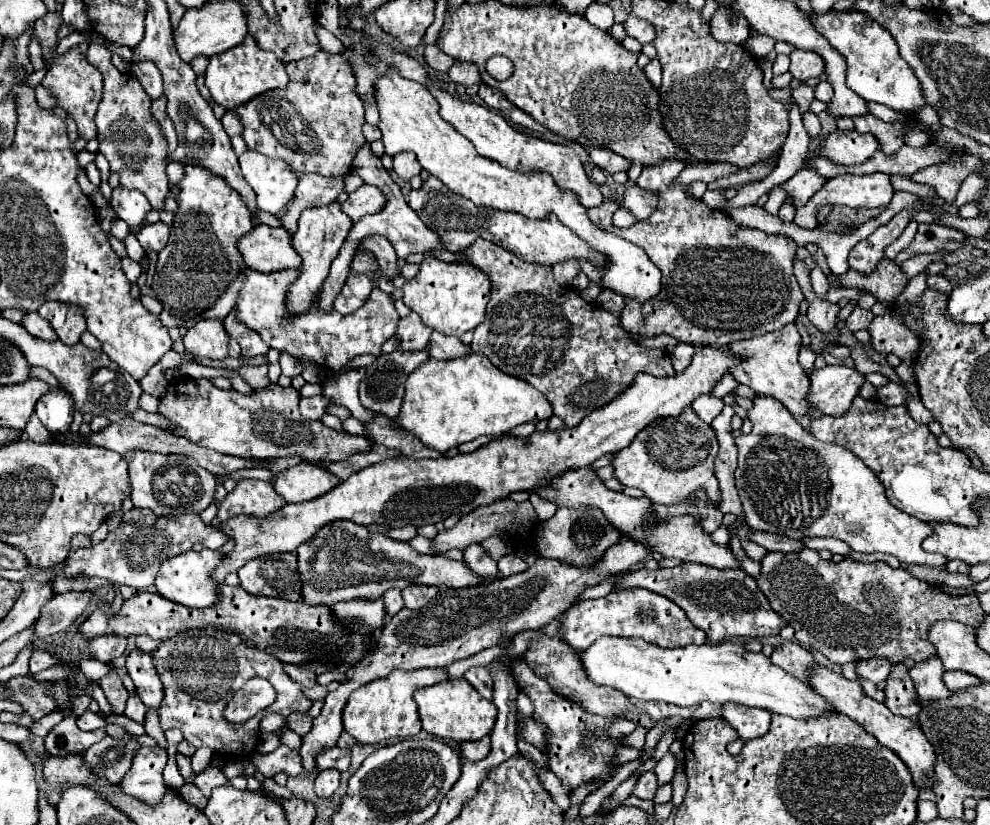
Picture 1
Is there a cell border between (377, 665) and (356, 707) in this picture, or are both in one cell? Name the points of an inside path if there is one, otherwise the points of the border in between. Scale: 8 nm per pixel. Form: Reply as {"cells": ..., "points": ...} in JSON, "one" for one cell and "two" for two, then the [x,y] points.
{"cells":"two","points":[[345,731],[343,710],[349,696],[354,691],[367,685],[370,681],[374,681],[374,679],[388,677],[392,671],[411,671],[432,667]]}

